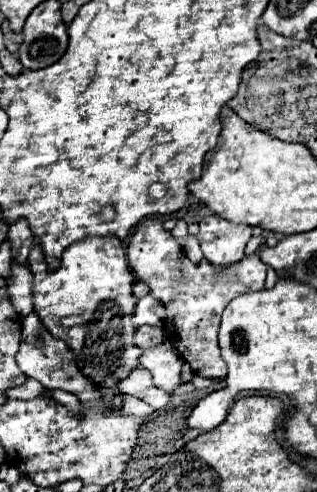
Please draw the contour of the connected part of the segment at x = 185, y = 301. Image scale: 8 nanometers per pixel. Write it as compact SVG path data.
M146 218L146 222L142 222L142 226L138 226L138 230L134 230L134 234L130 236L128 242L128 262L130 268L134 270L134 274L138 276L138 280L146 282L150 286L150 294L164 302L164 324L148 324L161 327L170 332L166 333L171 339L173 346L178 348L178 352L182 354L182 358L190 364L192 372L204 378L224 378L226 376L226 362L220 356L220 348L218 348L218 326L220 326L220 318L224 308L238 296L238 294L248 294L250 290L264 290L264 280L266 280L266 264L262 264L262 260L258 258L258 254L246 256L242 262L238 262L238 266L230 266L230 270L214 270L214 266L210 266L210 262L202 260L202 264L192 264L186 254L182 252L178 240L166 232L162 228L162 222L158 218Z

